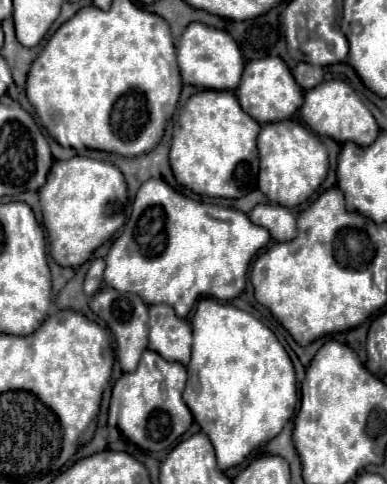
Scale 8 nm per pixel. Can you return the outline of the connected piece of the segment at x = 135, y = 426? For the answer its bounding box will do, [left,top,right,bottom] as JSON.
[108,351,193,451]

